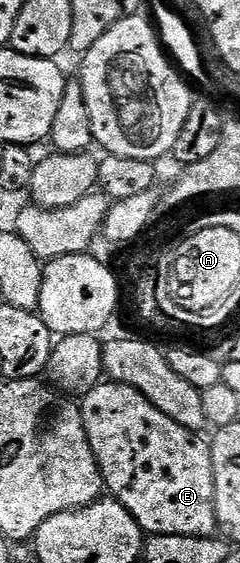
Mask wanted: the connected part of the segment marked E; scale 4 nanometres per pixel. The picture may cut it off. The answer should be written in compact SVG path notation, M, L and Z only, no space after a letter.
M111 379L96 385L82 397L80 413L84 417L94 459L104 477L105 490L124 504L145 534L211 537L217 532L212 447L207 440L200 438L199 432L174 423L174 419L162 415L162 411L158 411L158 407L134 387L119 385Z

